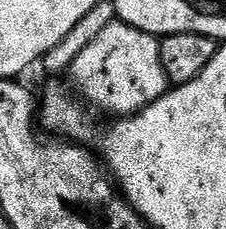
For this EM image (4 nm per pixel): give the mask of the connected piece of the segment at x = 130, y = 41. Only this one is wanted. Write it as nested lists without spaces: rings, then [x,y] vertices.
[[[116,21],[108,25],[108,29],[103,29],[100,37],[96,37],[96,41],[92,41],[92,45],[88,45],[88,49],[80,53],[80,57],[76,57],[68,72],[69,78],[74,78],[79,91],[77,94],[91,108],[99,107],[100,110],[107,111],[110,117],[134,115],[137,111],[142,111],[148,105],[155,103],[168,90],[168,80],[164,73],[164,65],[160,61],[158,44],[159,40],[155,36],[144,33],[127,23]]]

